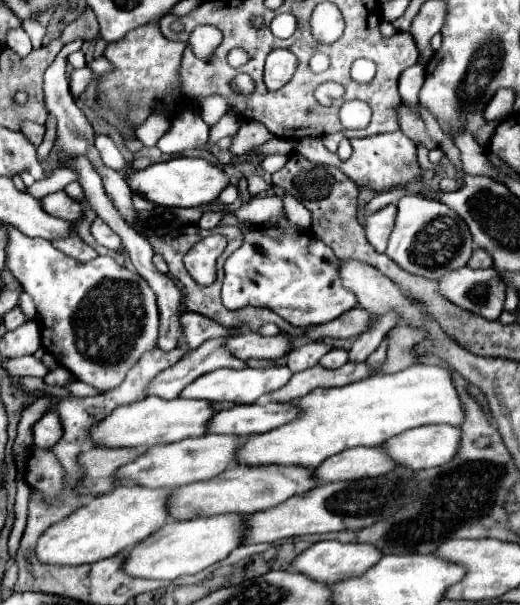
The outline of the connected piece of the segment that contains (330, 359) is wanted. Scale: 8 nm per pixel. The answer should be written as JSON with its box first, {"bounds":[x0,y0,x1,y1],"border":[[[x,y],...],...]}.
{"bounds":[320,348,348,370],"border":[[[334,348],[334,350],[330,350],[326,356],[320,358],[320,364],[322,364],[324,368],[328,368],[328,370],[340,368],[340,366],[344,366],[346,362],[348,362],[348,352],[342,350],[342,348]]]}

